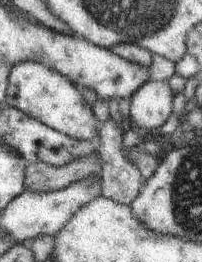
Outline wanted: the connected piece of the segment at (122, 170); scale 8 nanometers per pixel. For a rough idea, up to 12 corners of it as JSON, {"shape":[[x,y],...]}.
{"shape":[[101,122],[102,196],[129,205],[144,177],[122,154],[128,122]]}

